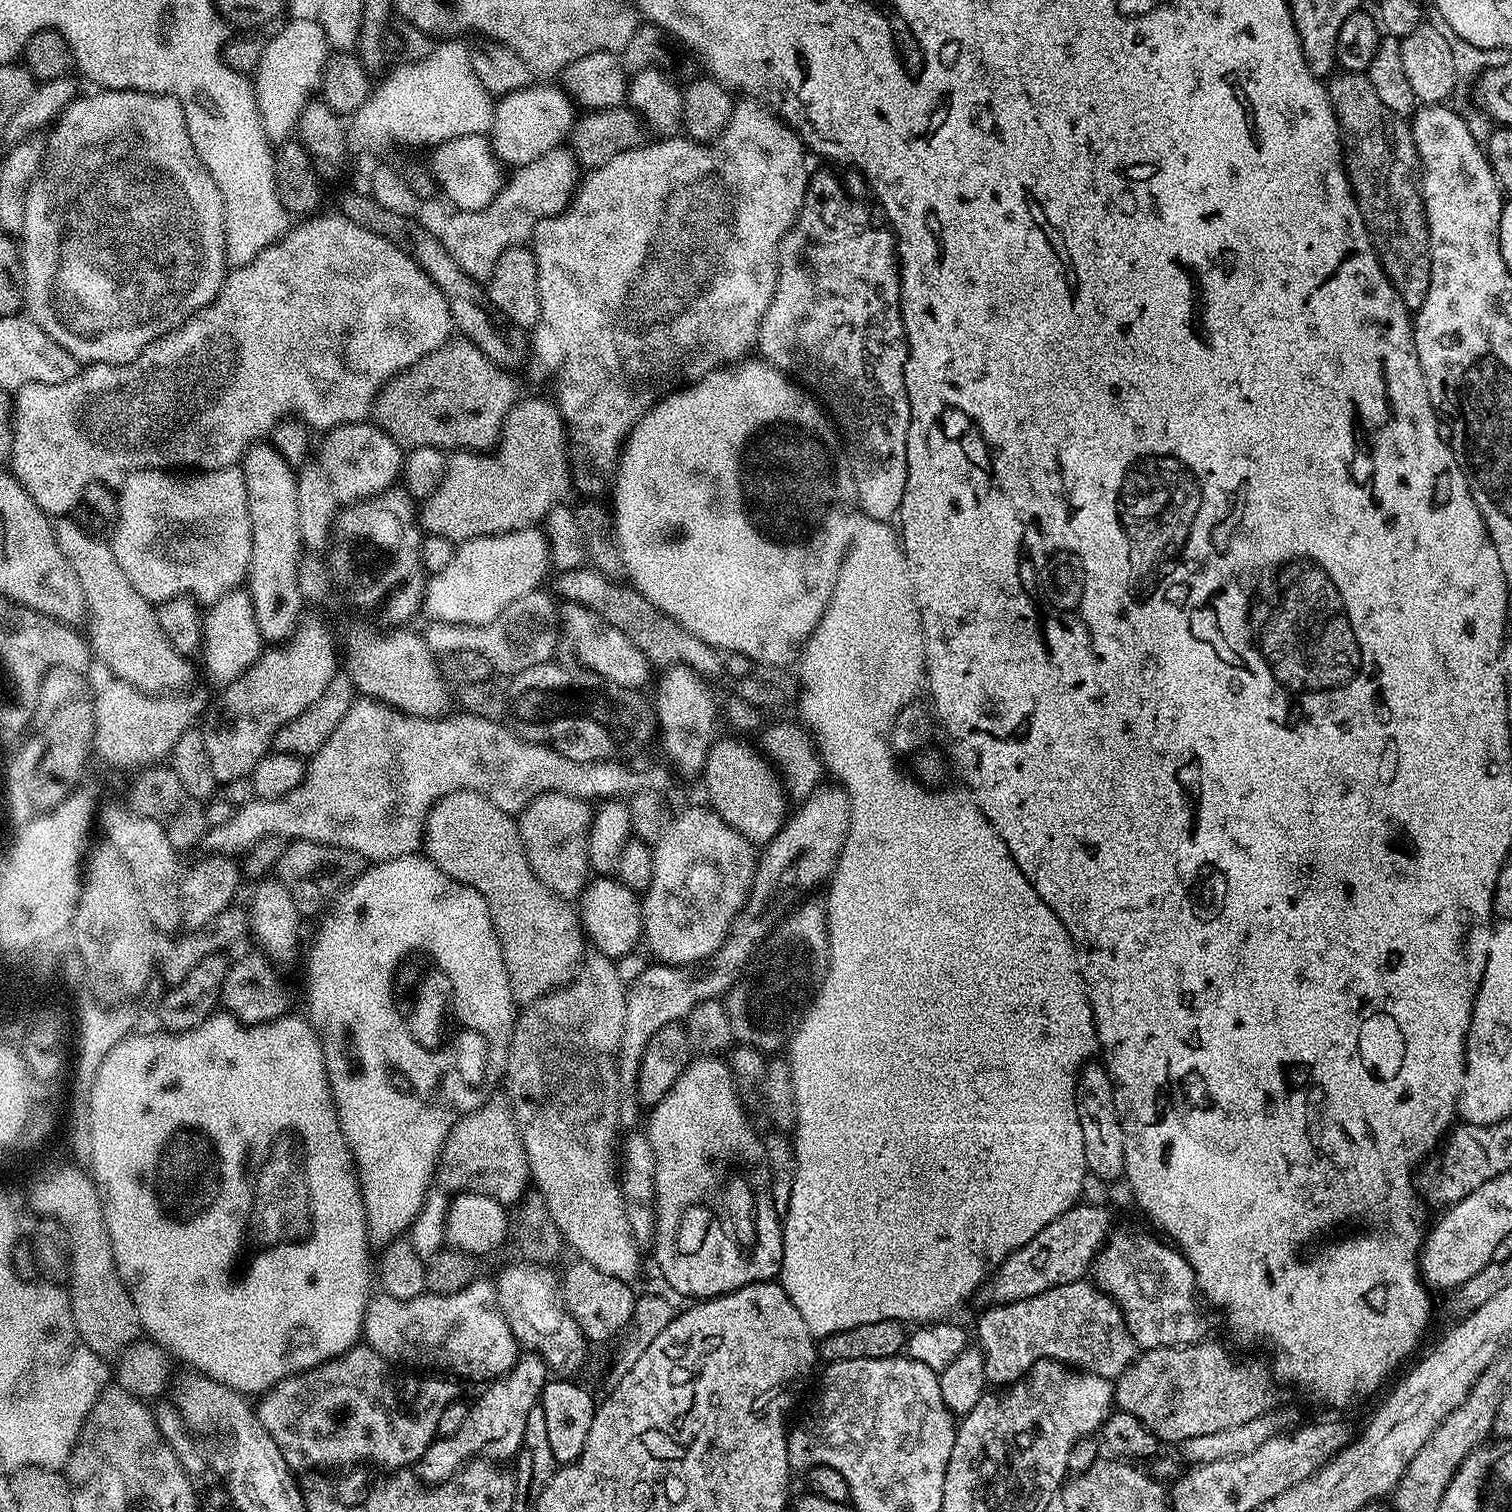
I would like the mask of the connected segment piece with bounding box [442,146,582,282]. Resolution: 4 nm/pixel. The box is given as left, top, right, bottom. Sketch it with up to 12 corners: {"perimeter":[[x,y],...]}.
{"perimeter":[[564,146],[519,165],[442,239],[470,278],[560,215],[582,180]]}

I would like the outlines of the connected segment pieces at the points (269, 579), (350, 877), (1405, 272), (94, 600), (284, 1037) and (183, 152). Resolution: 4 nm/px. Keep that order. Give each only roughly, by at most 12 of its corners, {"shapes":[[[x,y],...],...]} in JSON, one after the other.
{"shapes":[[[271,442],[242,467],[252,523],[246,588],[261,641],[306,604],[297,469]],[[297,840],[274,872],[305,917],[332,907],[365,867],[345,848]],[[1363,72],[1326,87],[1344,168],[1409,310],[1430,290],[1409,121]],[[55,521],[82,582],[87,635],[115,679],[183,693],[170,646],[111,543]],[[129,1034],[90,1172],[147,1339],[263,1394],[374,1264],[320,1039]],[[184,108],[55,121],[27,315],[129,364],[220,295],[222,190]]]}

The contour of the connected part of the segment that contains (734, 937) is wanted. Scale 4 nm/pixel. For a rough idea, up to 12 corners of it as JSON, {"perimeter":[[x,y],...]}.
{"perimeter":[[821,783],[759,853],[715,954],[656,962],[627,989],[616,1069],[736,985],[800,892],[835,872],[852,803]]}

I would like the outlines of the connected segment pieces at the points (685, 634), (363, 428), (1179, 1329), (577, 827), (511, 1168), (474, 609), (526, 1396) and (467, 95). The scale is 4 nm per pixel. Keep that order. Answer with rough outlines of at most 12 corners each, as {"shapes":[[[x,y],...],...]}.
{"shapes":[[[591,566],[557,571],[561,601],[594,610],[649,665],[725,675],[711,648],[637,588]],[[375,422],[323,433],[318,465],[347,506],[393,487],[402,448]],[[1113,1231],[1090,1269],[1140,1350],[1205,1335],[1171,1243]],[[561,792],[519,813],[542,886],[575,901],[589,883],[589,801]],[[507,1091],[450,1130],[435,1179],[516,1206],[530,1186]],[[548,538],[463,541],[424,585],[429,621],[485,624],[537,591]],[[535,1354],[487,1385],[418,1462],[442,1484],[473,1458],[511,1461],[550,1369]],[[469,45],[401,63],[350,116],[360,152],[487,133]]]}

